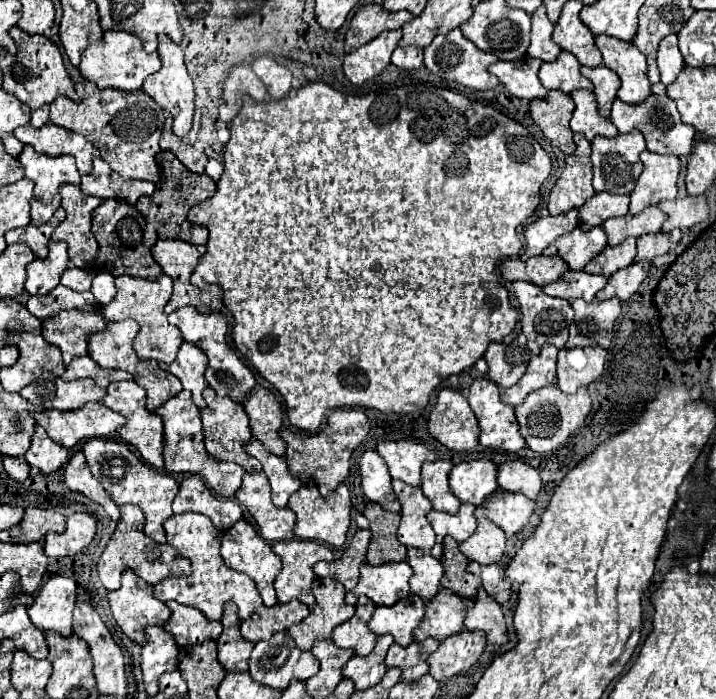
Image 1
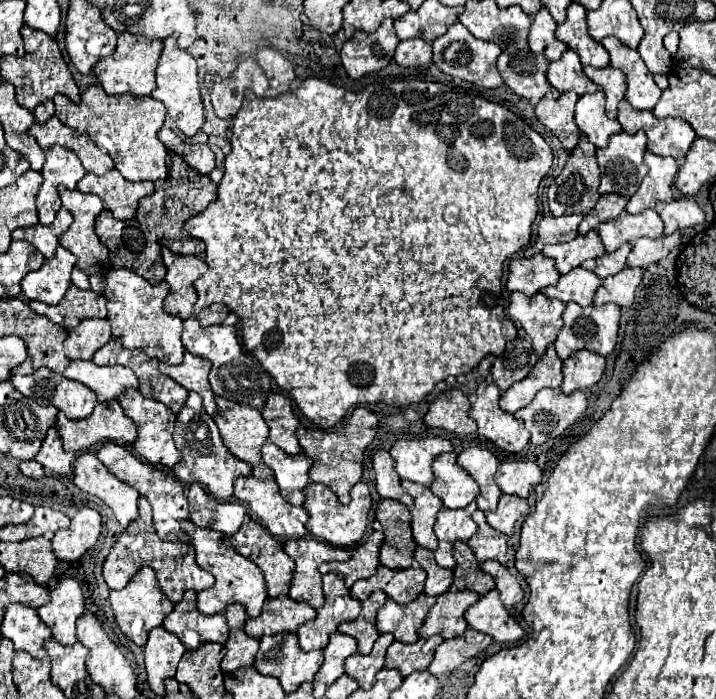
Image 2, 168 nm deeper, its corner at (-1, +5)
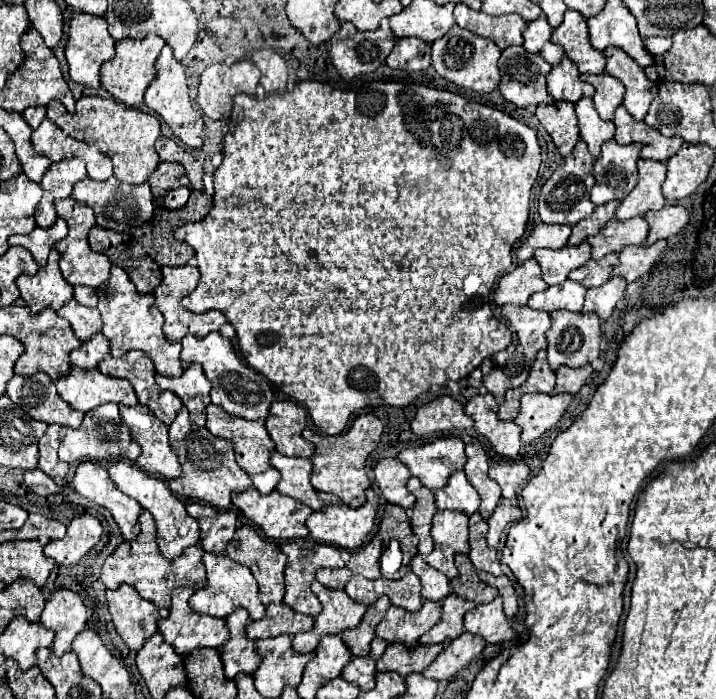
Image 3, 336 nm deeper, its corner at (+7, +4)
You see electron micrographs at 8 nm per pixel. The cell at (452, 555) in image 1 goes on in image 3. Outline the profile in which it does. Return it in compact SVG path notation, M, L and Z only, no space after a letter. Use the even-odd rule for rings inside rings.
M456 554L454 562L456 562L456 568L458 568L458 578L454 582L456 584L456 588L454 588L456 596L472 600L472 602L478 602L478 604L480 602L492 602L498 596L496 588L484 584L478 578L476 568L472 566L472 562L470 562L470 558L466 554Z

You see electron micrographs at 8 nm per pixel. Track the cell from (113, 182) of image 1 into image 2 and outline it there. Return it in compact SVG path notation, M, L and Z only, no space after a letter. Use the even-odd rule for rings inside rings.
M112 169L102 177L86 173L84 179L78 183L78 191L98 195L104 201L104 209L108 209L116 219L130 221L136 215L138 201L154 193L154 183L126 181L116 169Z

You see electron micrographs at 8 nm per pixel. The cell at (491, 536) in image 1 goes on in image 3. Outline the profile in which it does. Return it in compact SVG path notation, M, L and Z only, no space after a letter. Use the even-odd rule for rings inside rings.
M480 512L470 516L470 560L476 566L476 570L486 570L494 576L500 576L500 560L496 556L494 548L488 548L486 544L486 522L480 518Z

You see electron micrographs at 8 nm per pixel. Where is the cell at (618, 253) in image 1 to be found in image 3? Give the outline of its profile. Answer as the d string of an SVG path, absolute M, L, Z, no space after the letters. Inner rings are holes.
M608 254L600 260L588 260L584 266L572 270L568 278L574 282L580 282L586 288L594 288L604 284L612 276L612 266L616 266L616 262L620 262L618 254Z

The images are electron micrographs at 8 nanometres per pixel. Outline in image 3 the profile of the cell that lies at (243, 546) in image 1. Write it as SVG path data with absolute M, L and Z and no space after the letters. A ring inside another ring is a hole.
M240 526L226 548L226 556L252 570L264 604L282 602L286 558L278 546L262 540L252 526Z

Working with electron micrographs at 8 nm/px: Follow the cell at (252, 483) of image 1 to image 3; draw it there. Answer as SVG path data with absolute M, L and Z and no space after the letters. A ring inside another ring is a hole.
M248 488L244 492L236 492L232 494L232 504L246 516L250 518L256 526L262 528L262 532L268 538L274 540L296 540L296 538L306 538L308 536L308 528L306 528L306 518L312 514L312 510L304 504L300 504L298 500L290 498L290 496L282 496L276 490L272 490L270 494L260 494L256 488Z

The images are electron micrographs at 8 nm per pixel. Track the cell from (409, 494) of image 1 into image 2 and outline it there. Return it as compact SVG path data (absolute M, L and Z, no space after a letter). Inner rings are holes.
M402 481L402 489L412 495L414 509L412 509L412 533L418 545L434 551L438 547L438 539L432 531L438 511L442 509L442 501L424 485L414 481Z

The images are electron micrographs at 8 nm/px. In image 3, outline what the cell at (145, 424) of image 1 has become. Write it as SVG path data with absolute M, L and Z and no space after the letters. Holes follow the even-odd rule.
M119 404L120 418L128 426L132 438L140 444L142 454L136 464L148 474L160 474L162 478L178 478L180 462L176 452L168 444L168 428L146 406Z

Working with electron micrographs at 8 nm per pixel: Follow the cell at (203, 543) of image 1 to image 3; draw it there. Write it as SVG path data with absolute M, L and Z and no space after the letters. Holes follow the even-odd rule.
M204 552L202 558L204 566L206 566L206 574L208 574L208 582L206 586L196 592L190 598L190 608L198 614L208 614L208 616L218 616L224 618L228 614L232 614L236 608L246 608L250 612L252 620L260 620L266 612L266 606L260 600L260 592L258 592L258 584L252 576L252 572L248 570L248 566L240 566L238 562L230 560L224 554L208 554Z

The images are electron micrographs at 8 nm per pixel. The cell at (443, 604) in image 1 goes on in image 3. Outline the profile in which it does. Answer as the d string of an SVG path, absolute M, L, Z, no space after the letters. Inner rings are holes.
M450 594L448 598L442 600L442 618L436 626L432 626L426 634L420 636L422 644L432 644L432 642L444 642L448 638L456 638L464 632L462 620L464 614L470 612L476 604L468 602L464 598L458 598L456 594Z

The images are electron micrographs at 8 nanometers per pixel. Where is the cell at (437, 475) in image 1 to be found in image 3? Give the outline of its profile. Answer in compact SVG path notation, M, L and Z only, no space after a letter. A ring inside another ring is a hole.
M456 470L452 478L448 478L446 486L436 490L436 506L440 510L464 510L468 516L472 516L478 510L480 496L476 494L474 486L466 480L462 470Z

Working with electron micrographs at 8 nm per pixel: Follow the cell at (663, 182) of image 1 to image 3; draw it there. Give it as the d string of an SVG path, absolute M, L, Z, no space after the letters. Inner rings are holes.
M638 160L638 184L622 200L616 210L618 220L628 220L634 216L644 216L648 210L660 210L666 206L662 196L662 182L666 178L666 166L656 160Z

